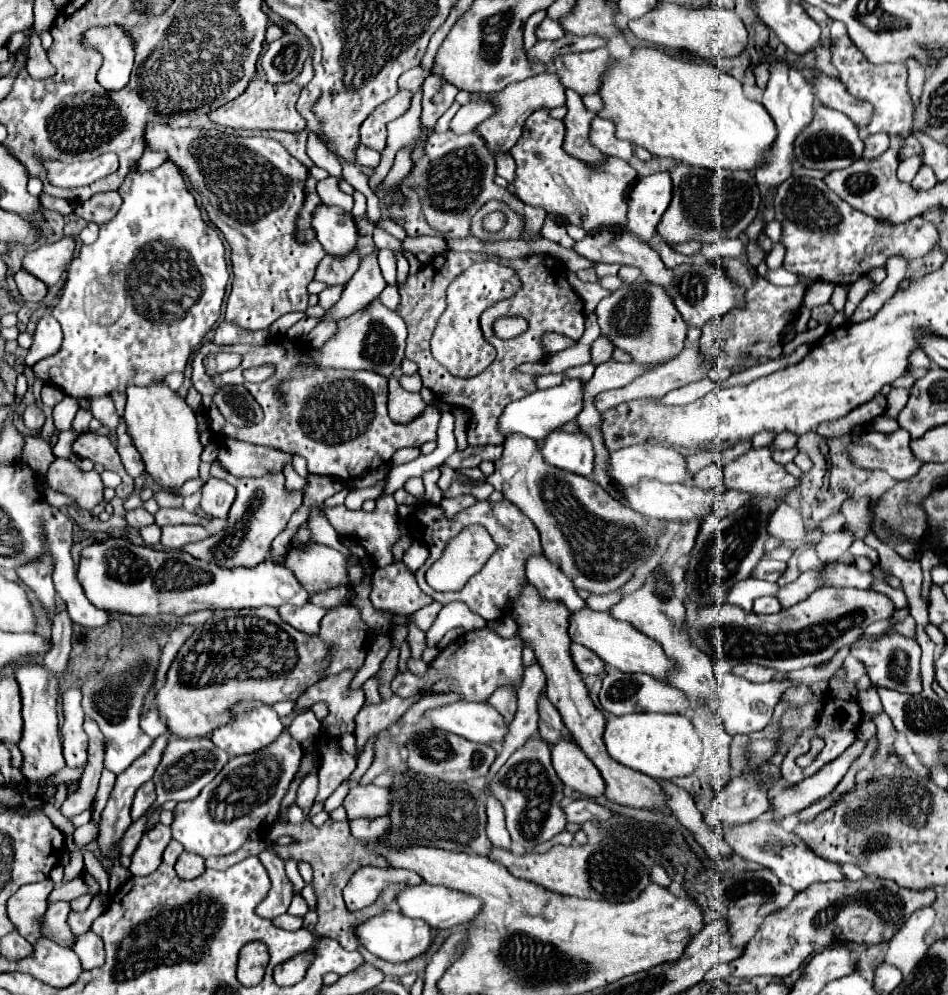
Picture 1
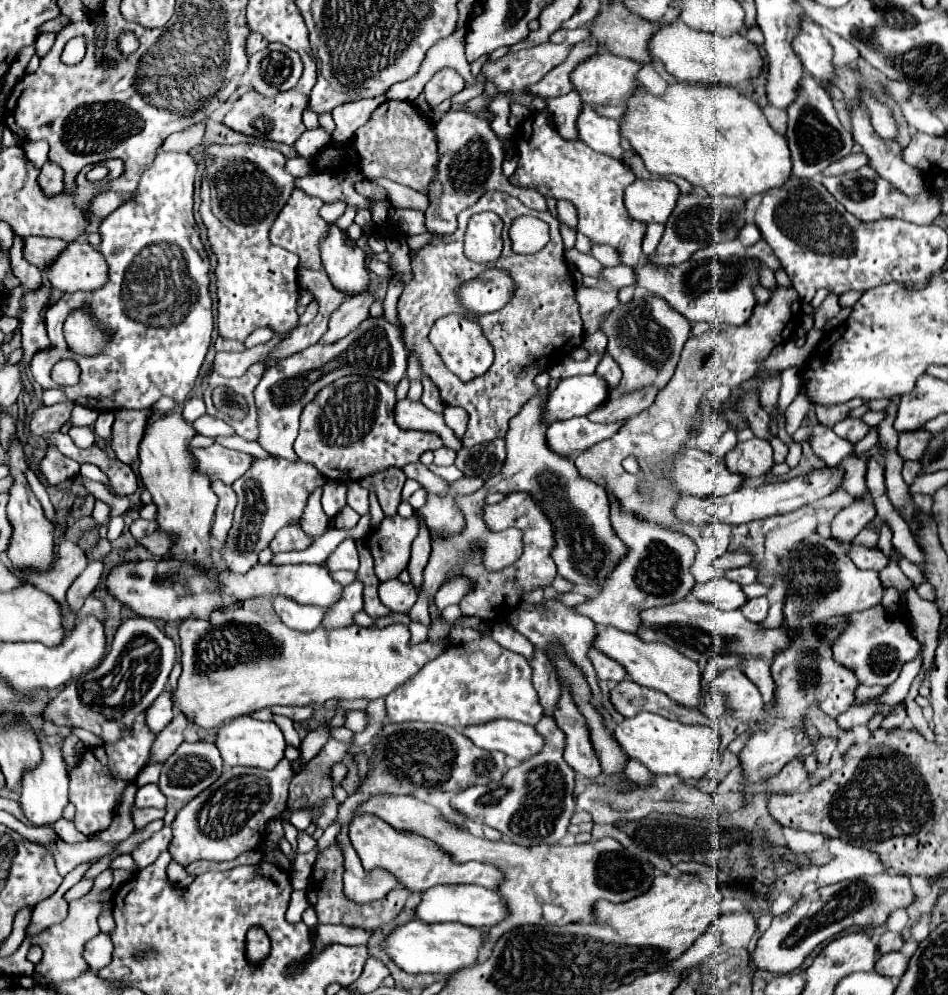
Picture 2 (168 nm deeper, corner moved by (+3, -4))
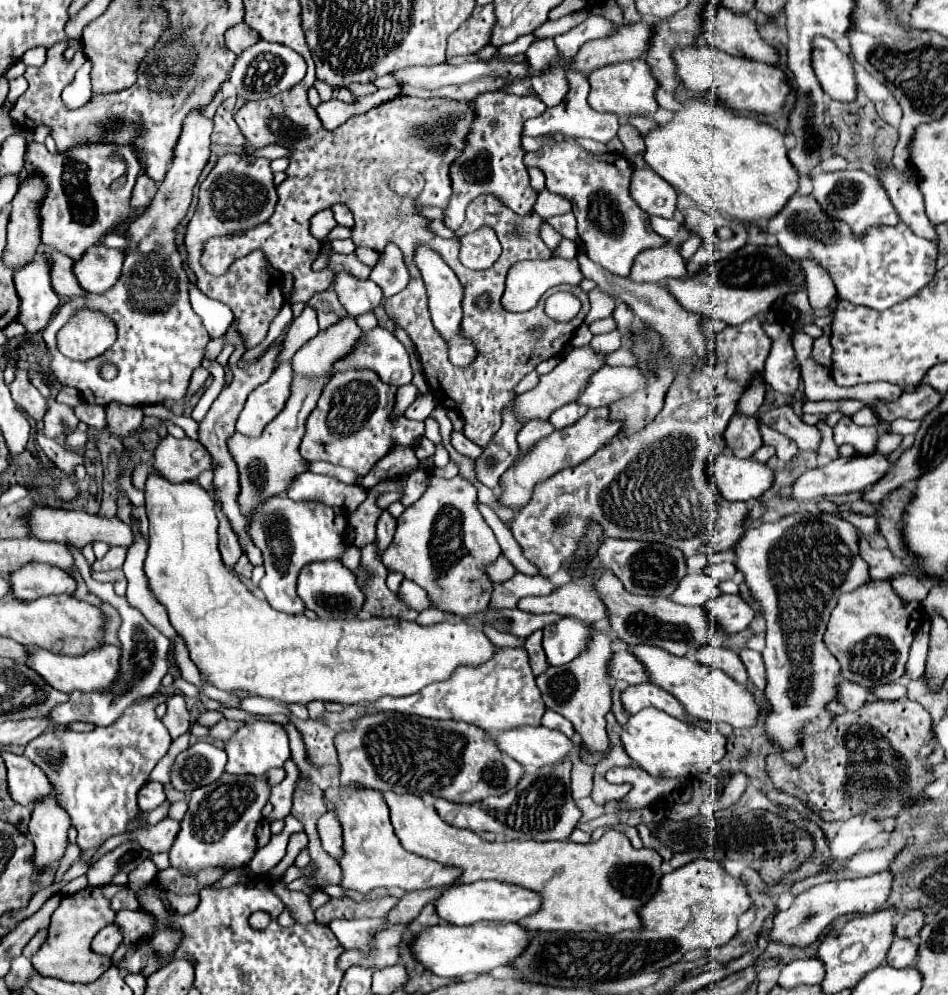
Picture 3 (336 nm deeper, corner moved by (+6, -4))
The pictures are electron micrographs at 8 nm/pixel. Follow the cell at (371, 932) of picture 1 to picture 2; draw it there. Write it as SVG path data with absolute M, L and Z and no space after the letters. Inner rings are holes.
M410 921L406 925L396 927L386 939L386 951L394 959L394 963L406 973L432 973L432 975L454 975L456 971L476 965L478 951L482 943L488 939L486 929L468 927L462 923L422 923Z

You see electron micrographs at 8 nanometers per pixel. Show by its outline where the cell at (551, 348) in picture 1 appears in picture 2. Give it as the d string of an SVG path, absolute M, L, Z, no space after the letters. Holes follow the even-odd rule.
M598 331L598 333L586 335L582 347L584 347L586 351L590 351L590 353L592 353L592 351L606 351L606 343L608 343L606 335L604 335L602 331Z

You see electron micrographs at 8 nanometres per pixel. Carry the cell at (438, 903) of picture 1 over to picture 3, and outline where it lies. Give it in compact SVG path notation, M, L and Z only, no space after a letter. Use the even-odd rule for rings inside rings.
M499 881L451 885L435 899L435 911L439 919L451 925L473 925L477 921L513 921L515 923L527 917L529 913L535 913L539 905L541 901L537 893L527 891L523 887L509 885L509 883L499 883Z

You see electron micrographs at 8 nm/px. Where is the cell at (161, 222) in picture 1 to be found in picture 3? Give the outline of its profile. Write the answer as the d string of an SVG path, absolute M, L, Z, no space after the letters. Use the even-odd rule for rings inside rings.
M193 111L189 113L189 117L183 121L183 131L179 135L179 141L173 149L173 161L165 173L163 183L159 183L157 187L157 195L153 197L151 205L145 209L145 213L133 217L131 221L125 223L125 239L129 241L129 245L123 249L123 273L119 277L119 281L101 295L79 295L79 297L71 297L67 303L63 303L55 315L51 317L49 325L43 331L43 341L49 349L49 373L53 375L53 379L63 385L63 387L75 387L85 403L95 403L101 407L107 407L111 403L123 403L123 405L133 405L133 407L145 407L145 405L157 405L163 401L181 401L187 395L189 383L191 383L191 373L195 367L201 365L201 359L205 355L205 345L209 343L209 335L201 323L201 317L193 311L191 301L189 301L189 275L185 269L185 261L181 259L179 251L177 251L177 243L175 243L175 231L179 227L179 223L185 219L189 205L191 205L191 193L193 187L203 171L203 167L207 165L209 159L209 135L213 131L213 121L205 119L201 115L201 111ZM87 305L89 309L99 309L103 313L107 313L115 325L117 325L117 343L111 345L111 349L95 359L89 361L71 361L67 359L59 349L57 349L57 331L65 325L67 317L71 317L71 313L79 307ZM105 361L117 365L119 375L113 381L103 381L97 373L99 365L103 365Z

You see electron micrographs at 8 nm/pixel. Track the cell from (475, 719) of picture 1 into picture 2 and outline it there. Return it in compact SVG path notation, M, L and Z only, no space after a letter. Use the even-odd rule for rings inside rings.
M496 719L486 725L474 725L464 731L478 747L488 751L502 751L518 761L534 757L544 747L544 737L534 727L510 719Z

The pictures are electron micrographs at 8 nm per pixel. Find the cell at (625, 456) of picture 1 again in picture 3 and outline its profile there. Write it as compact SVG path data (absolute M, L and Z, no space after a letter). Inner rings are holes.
M729 449L713 457L707 471L727 501L757 499L773 483L773 471L767 465L733 457Z

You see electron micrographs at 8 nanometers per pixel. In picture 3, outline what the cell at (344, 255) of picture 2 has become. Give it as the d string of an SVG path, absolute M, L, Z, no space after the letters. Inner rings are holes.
M337 271L333 279L333 289L339 295L341 305L351 315L361 315L373 311L383 301L383 291L369 279L355 279L345 271Z

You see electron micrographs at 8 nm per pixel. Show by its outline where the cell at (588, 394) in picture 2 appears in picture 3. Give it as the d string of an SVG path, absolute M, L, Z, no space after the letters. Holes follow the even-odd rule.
M601 367L595 371L585 389L579 391L575 403L585 405L589 409L593 407L605 407L613 401L631 395L637 389L643 389L645 381L637 367Z

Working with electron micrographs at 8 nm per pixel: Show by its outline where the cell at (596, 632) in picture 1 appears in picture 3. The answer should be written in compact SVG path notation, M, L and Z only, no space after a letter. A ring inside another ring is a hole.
M631 645L629 653L633 653L641 661L649 675L649 681L675 695L689 715L707 719L711 723L729 723L731 727L751 727L755 723L759 707L753 701L753 695L747 691L747 687L735 683L723 671L711 669L703 663L695 663L689 657L675 657L651 645Z

